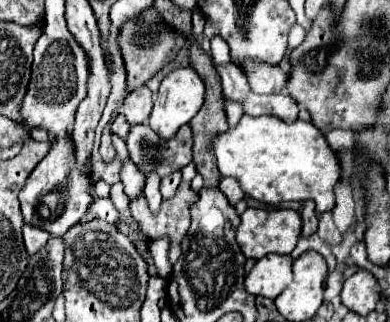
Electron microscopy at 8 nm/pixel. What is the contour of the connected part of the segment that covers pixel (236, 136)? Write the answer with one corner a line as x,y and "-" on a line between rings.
243,115
235,129
225,131
213,141
213,151
221,175
235,177
249,197
265,205
311,199
315,201
317,215
335,207
333,189
339,181
339,161
325,135
309,121
283,123
271,115

